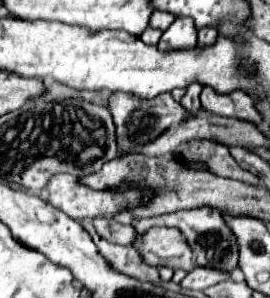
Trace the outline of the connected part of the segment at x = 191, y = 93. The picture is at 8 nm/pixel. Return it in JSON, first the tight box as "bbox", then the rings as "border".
{"bbox":[181,84,203,116],"border":[[[195,84],[195,86],[187,86],[187,92],[185,92],[185,96],[181,98],[181,104],[183,104],[183,108],[187,108],[193,116],[199,112],[199,108],[201,108],[201,102],[199,102],[199,94],[201,94],[201,90],[203,90],[203,86],[199,86],[199,84]]]}

